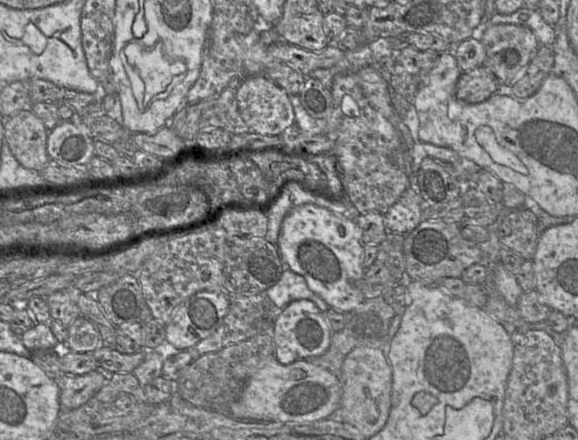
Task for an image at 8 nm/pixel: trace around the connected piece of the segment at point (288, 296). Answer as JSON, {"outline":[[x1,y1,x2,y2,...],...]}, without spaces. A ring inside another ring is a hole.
{"outline":[[290,269,282,271,280,279,265,291,264,296,277,311,284,309,292,301,300,299,312,301,325,315,330,308,320,296,309,289,301,275]]}

